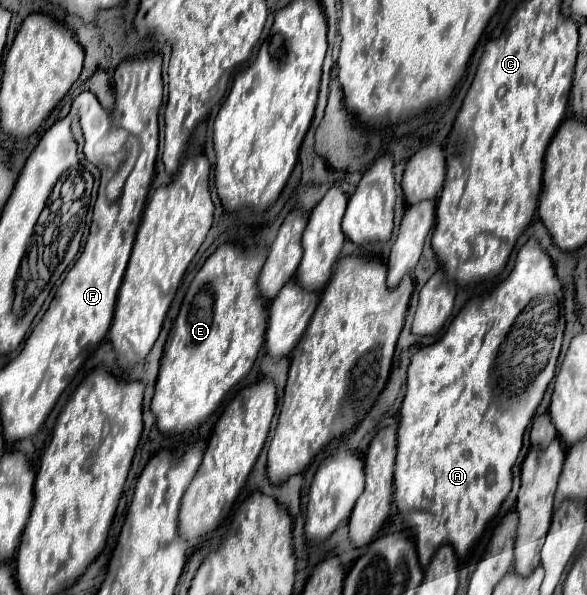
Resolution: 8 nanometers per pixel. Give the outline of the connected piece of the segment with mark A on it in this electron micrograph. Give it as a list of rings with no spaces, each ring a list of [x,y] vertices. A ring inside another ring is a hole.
[[[529,238],[529,242],[521,246],[517,252],[513,272],[493,290],[493,296],[483,300],[481,306],[475,300],[467,302],[449,324],[443,338],[431,346],[421,348],[411,358],[407,372],[407,392],[401,406],[401,422],[397,434],[399,440],[397,440],[393,498],[399,512],[403,514],[403,520],[417,530],[415,534],[417,552],[423,568],[429,566],[429,560],[433,558],[435,550],[445,542],[455,546],[459,558],[465,558],[469,546],[483,534],[487,522],[499,512],[503,500],[511,492],[513,484],[511,468],[523,446],[523,434],[529,422],[533,420],[535,410],[541,404],[549,382],[555,376],[555,364],[561,352],[563,330],[565,316],[563,316],[561,282],[555,274],[551,258],[541,250],[535,238]],[[493,360],[495,360],[493,396],[491,406],[487,408],[491,392],[489,376]],[[489,470],[495,472],[493,482],[487,482]]]

